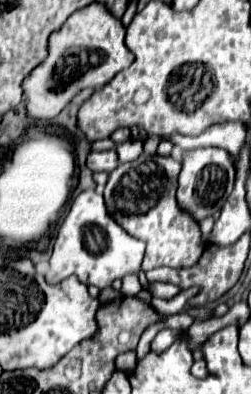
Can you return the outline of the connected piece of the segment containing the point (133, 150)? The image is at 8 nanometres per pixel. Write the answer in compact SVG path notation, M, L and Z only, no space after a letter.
M132 139L132 141L126 141L126 143L118 145L116 151L118 151L118 159L120 159L120 163L134 161L134 159L142 153L142 145L144 145L144 143L142 143L140 139Z

